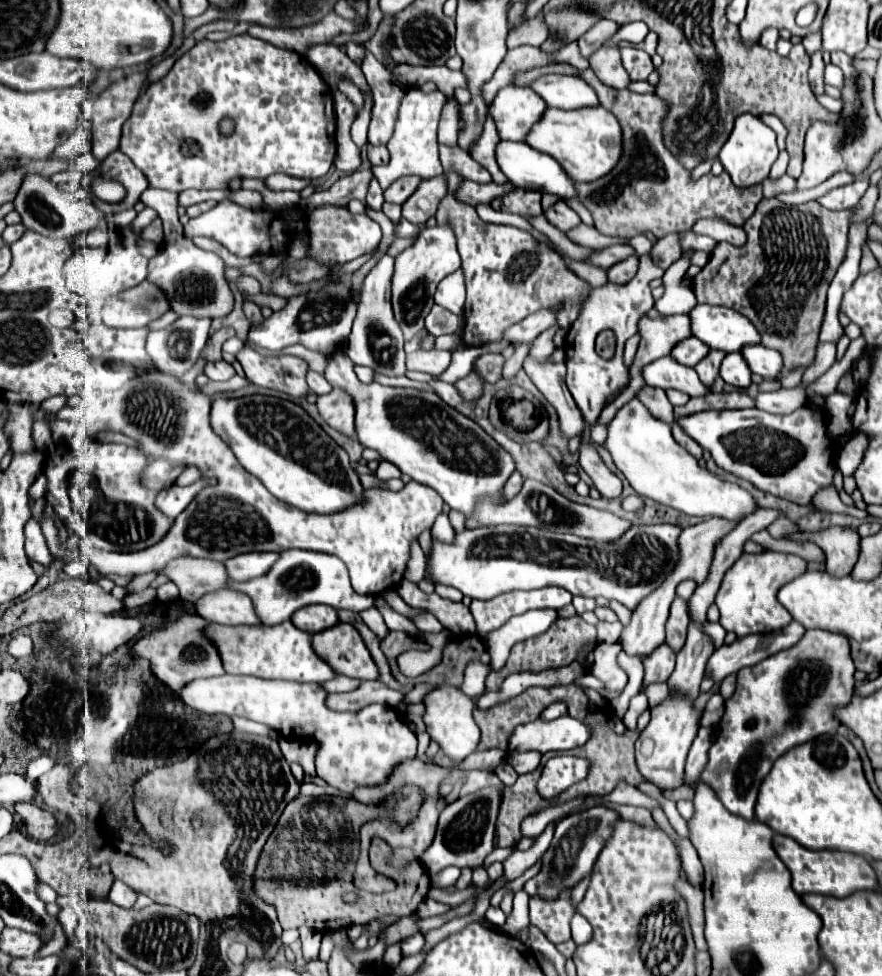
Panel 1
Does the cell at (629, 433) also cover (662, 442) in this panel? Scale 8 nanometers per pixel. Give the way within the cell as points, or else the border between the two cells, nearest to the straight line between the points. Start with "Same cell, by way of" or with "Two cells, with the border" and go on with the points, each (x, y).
Same cell, by way of (646, 435)

